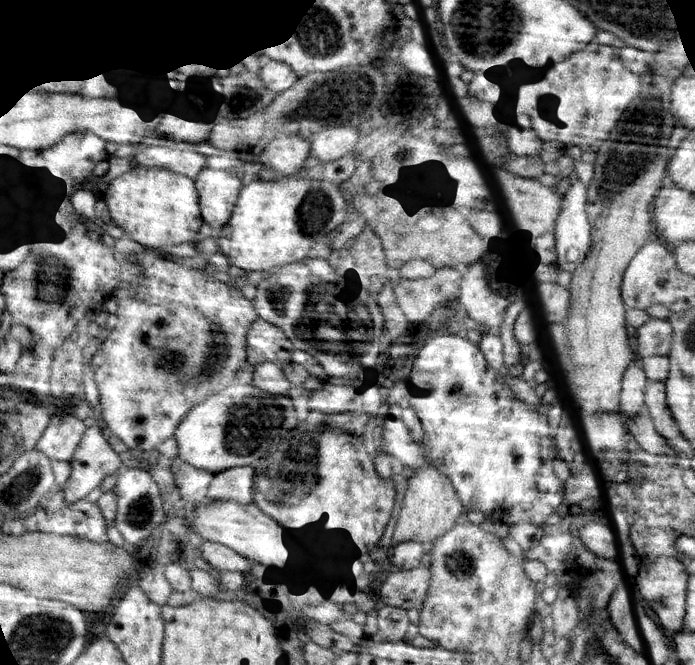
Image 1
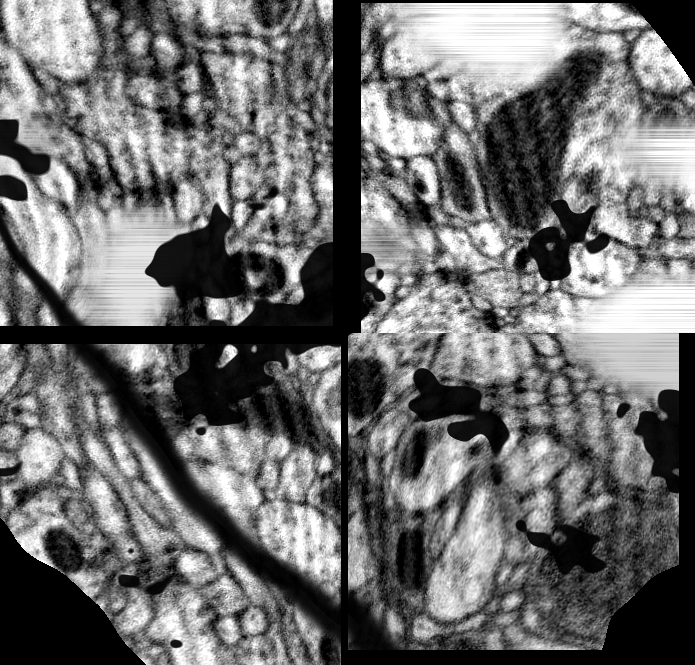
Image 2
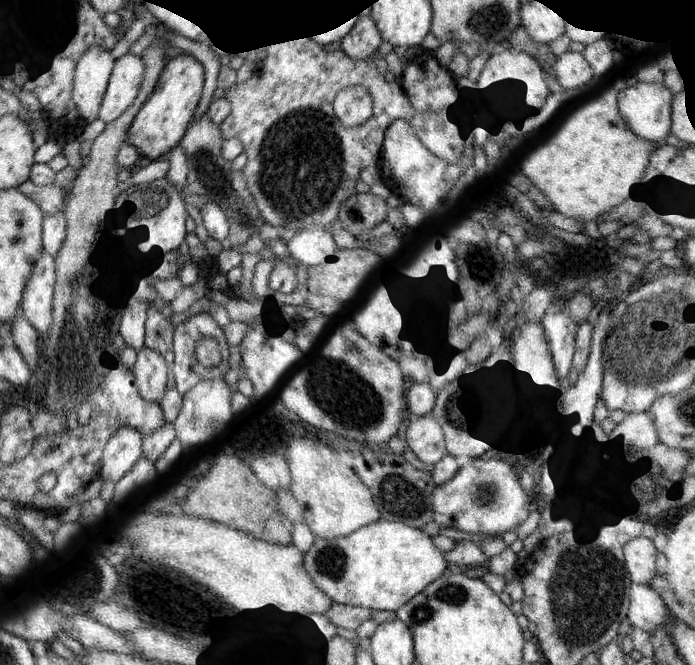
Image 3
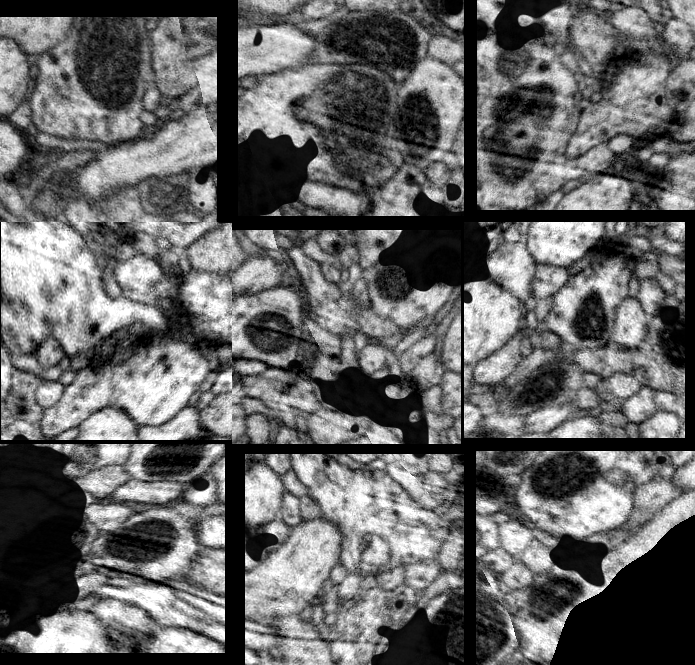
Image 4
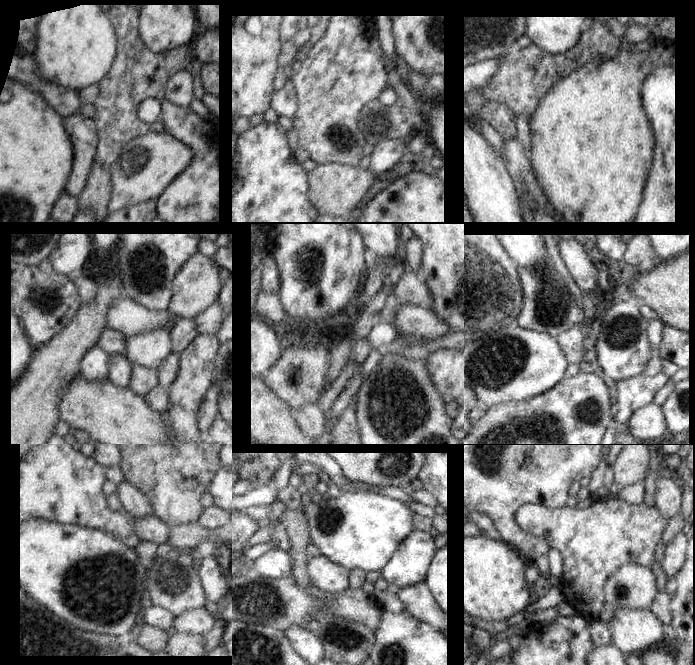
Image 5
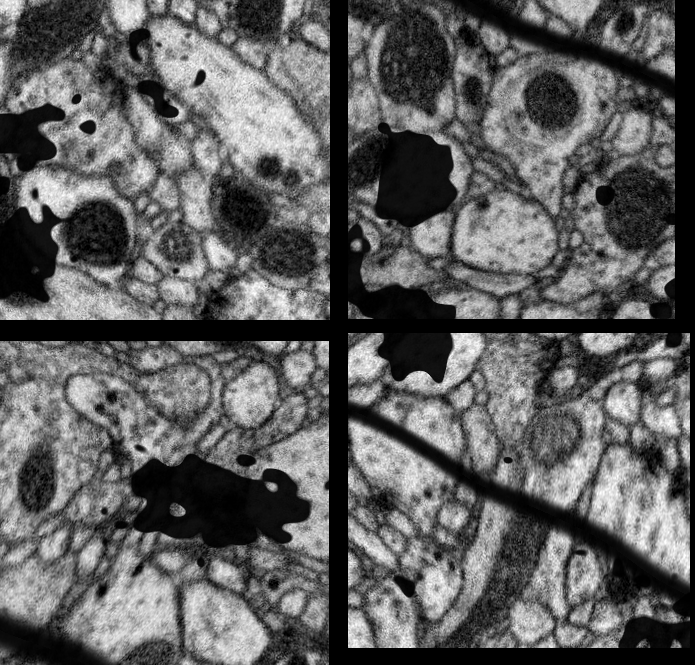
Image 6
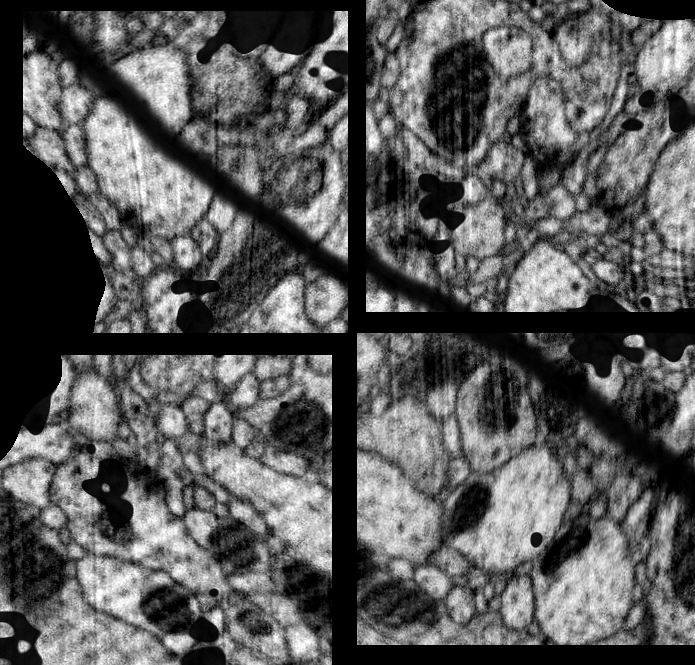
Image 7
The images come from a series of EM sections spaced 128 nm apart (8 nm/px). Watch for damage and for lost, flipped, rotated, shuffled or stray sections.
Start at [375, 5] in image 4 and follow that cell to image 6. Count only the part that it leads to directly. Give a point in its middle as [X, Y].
[236, 576]

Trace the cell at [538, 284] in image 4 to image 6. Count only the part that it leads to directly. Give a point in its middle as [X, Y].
[501, 285]

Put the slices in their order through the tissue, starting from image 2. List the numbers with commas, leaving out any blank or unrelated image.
2, 3, 7, 6, 1, 5, 4

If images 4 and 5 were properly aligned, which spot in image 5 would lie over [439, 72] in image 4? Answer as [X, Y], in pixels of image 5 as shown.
[553, 358]

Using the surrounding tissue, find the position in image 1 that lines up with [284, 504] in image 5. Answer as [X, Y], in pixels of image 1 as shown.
[363, 200]

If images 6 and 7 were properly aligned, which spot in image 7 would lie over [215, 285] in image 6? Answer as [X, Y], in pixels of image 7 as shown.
[281, 663]

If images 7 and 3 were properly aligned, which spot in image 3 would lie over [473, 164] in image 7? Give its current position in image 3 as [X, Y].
[324, 222]

